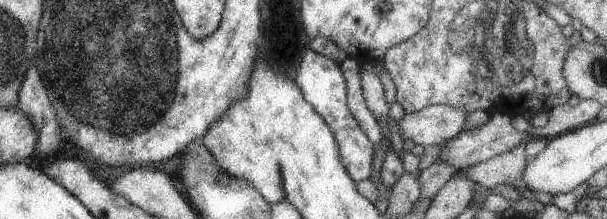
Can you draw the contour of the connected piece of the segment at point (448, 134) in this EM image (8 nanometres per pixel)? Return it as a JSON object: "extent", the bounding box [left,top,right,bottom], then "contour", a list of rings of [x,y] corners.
{"extent":[396,104,467,147],"contour":[[[434,104],[426,106],[419,112],[405,114],[401,120],[396,122],[403,133],[403,139],[411,139],[415,144],[426,147],[455,138],[461,131],[465,130],[464,123],[467,115],[467,112],[456,106]]]}

